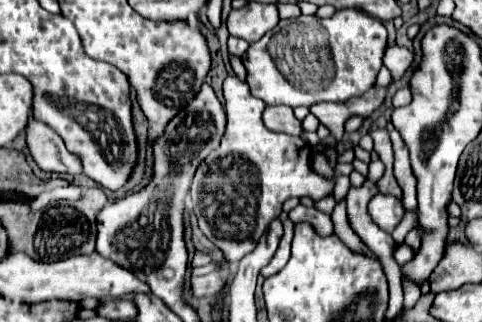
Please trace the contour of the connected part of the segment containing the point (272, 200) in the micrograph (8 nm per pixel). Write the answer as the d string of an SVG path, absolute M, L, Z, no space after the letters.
M227 76L223 94L227 130L219 148L199 164L189 194L201 232L225 252L227 260L239 262L257 246L269 222L281 214L281 206L287 198L309 196L321 200L333 192L335 180L325 180L311 170L309 144L305 144L303 138L281 136L265 128L261 120L265 102L255 98L243 80Z

